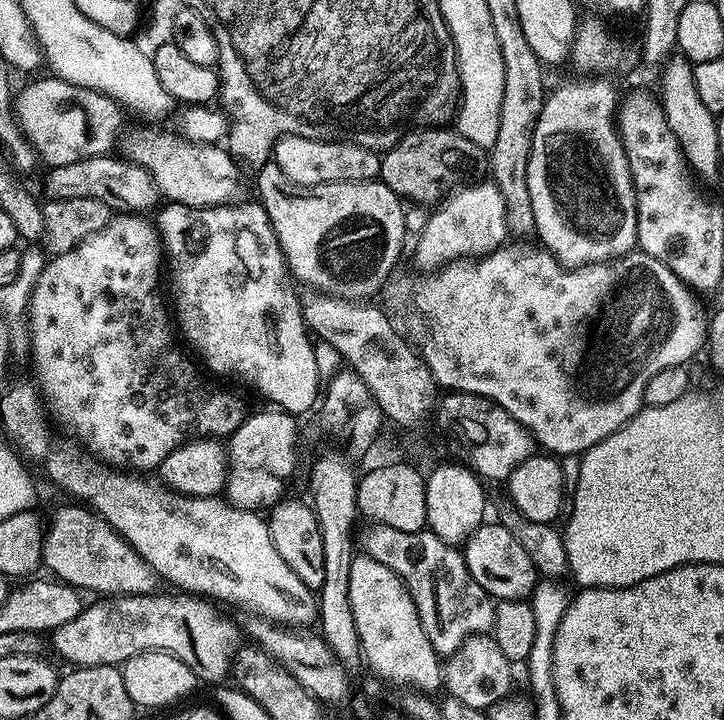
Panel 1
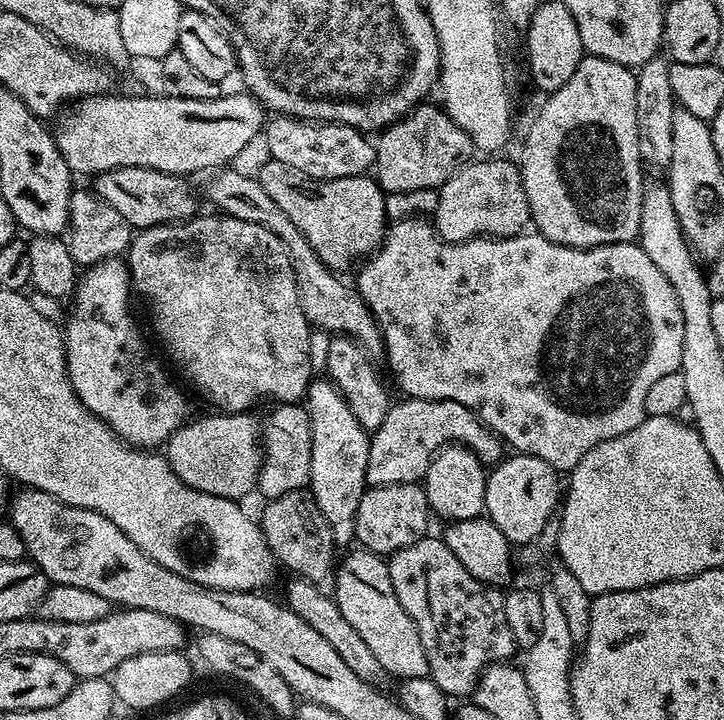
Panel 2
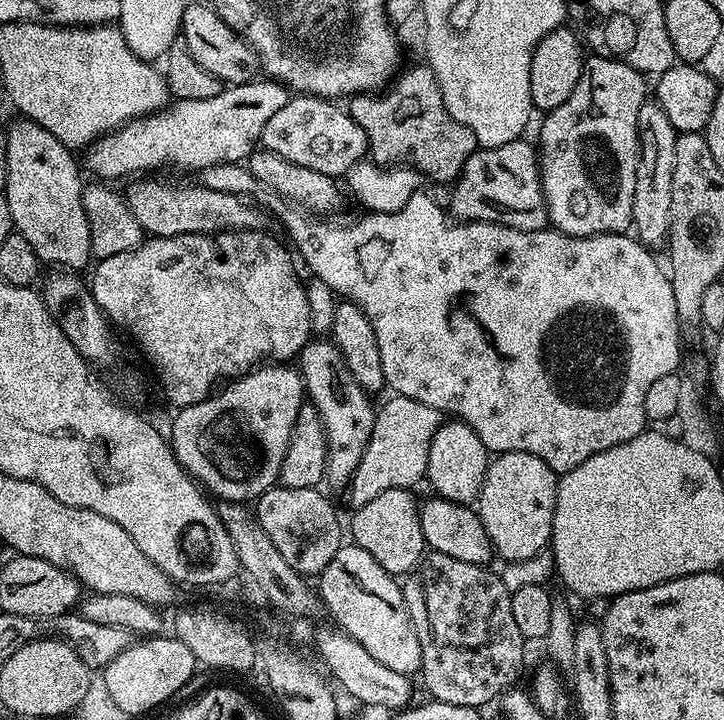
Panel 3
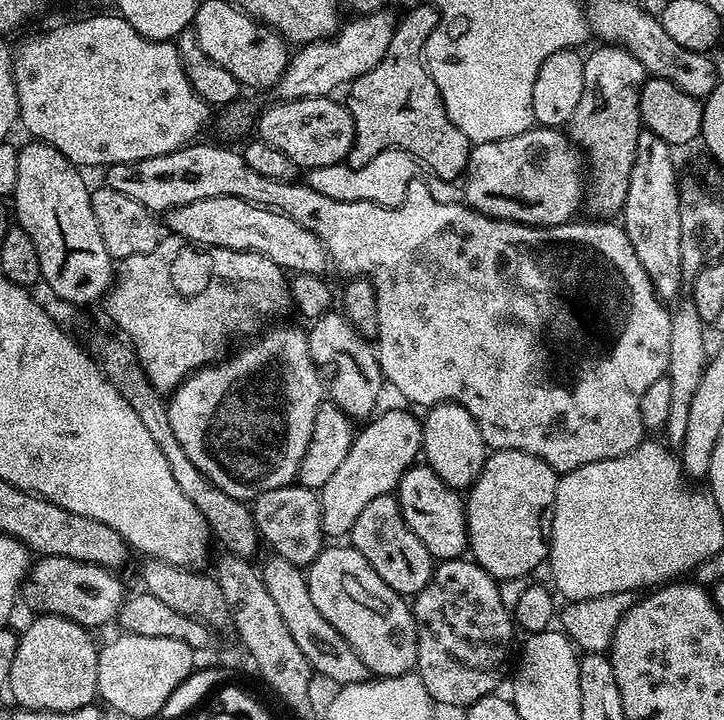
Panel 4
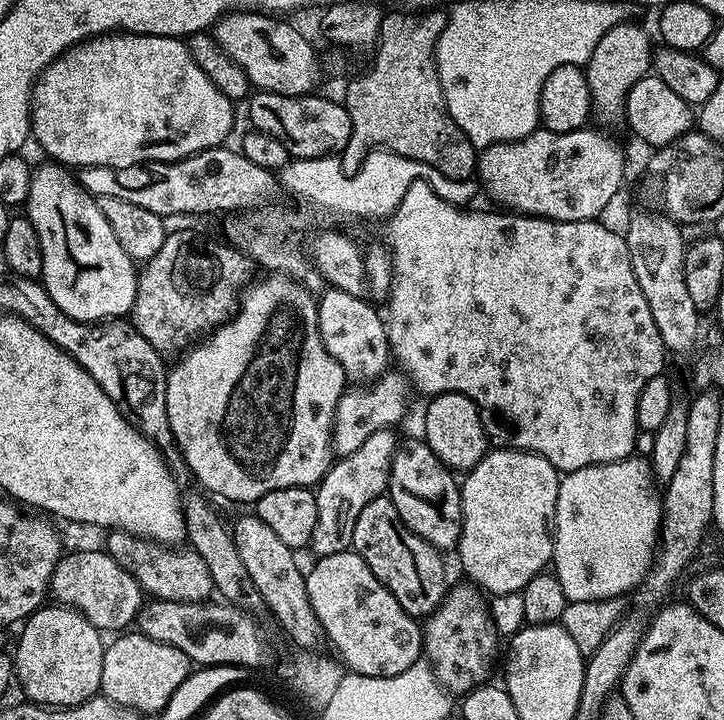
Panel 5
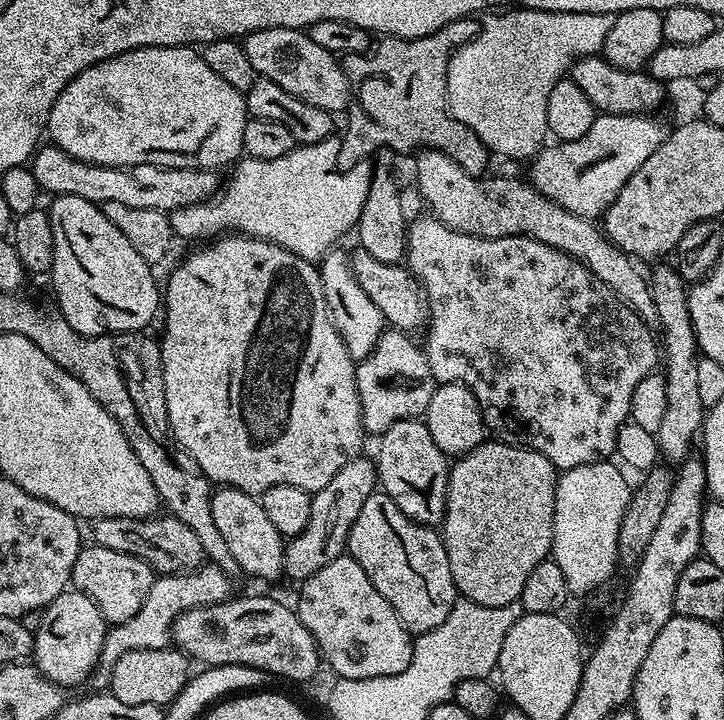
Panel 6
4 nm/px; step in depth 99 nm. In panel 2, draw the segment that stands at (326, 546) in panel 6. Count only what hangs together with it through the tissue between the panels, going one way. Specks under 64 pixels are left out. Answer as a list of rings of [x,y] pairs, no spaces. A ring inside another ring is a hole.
[[[400,398],[389,407],[382,426],[371,433],[370,462],[366,470],[368,484],[390,486],[423,481],[432,457],[449,444],[468,448],[485,466],[499,464],[506,452],[504,441],[488,429],[473,409],[462,406],[462,402]]]

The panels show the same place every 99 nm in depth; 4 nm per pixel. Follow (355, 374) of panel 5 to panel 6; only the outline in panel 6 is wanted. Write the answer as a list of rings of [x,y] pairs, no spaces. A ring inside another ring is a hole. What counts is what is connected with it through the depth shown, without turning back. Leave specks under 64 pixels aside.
[[[336,251],[325,252],[324,259],[318,264],[322,294],[330,318],[334,322],[346,350],[351,354],[353,361],[359,362],[367,358],[374,350],[374,346],[378,346],[380,335],[386,330],[386,321],[384,315],[378,310],[378,306],[374,306],[374,302],[370,302],[366,290],[362,290],[358,278],[352,273],[349,253]]]

